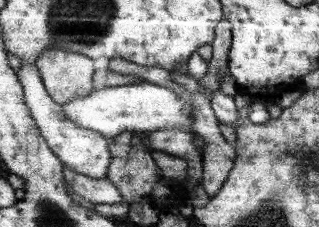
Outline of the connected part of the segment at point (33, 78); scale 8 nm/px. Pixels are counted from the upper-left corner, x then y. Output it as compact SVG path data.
M23 62L21 70L19 70L21 82L25 84L25 100L33 112L33 118L37 120L37 126L41 128L41 134L45 136L45 140L49 140L49 146L53 148L53 152L57 152L57 156L61 156L61 160L65 162L67 168L81 172L85 176L91 178L109 178L109 170L113 164L113 154L109 152L111 146L111 138L103 136L101 132L83 128L81 124L77 124L75 120L71 120L65 114L63 104L59 104L47 90L45 80L41 78L41 70L37 64L31 62Z

